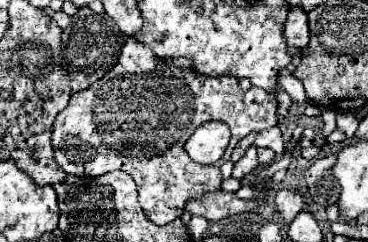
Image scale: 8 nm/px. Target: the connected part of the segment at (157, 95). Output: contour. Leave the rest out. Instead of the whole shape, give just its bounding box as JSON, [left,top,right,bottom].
[53,37,277,225]

